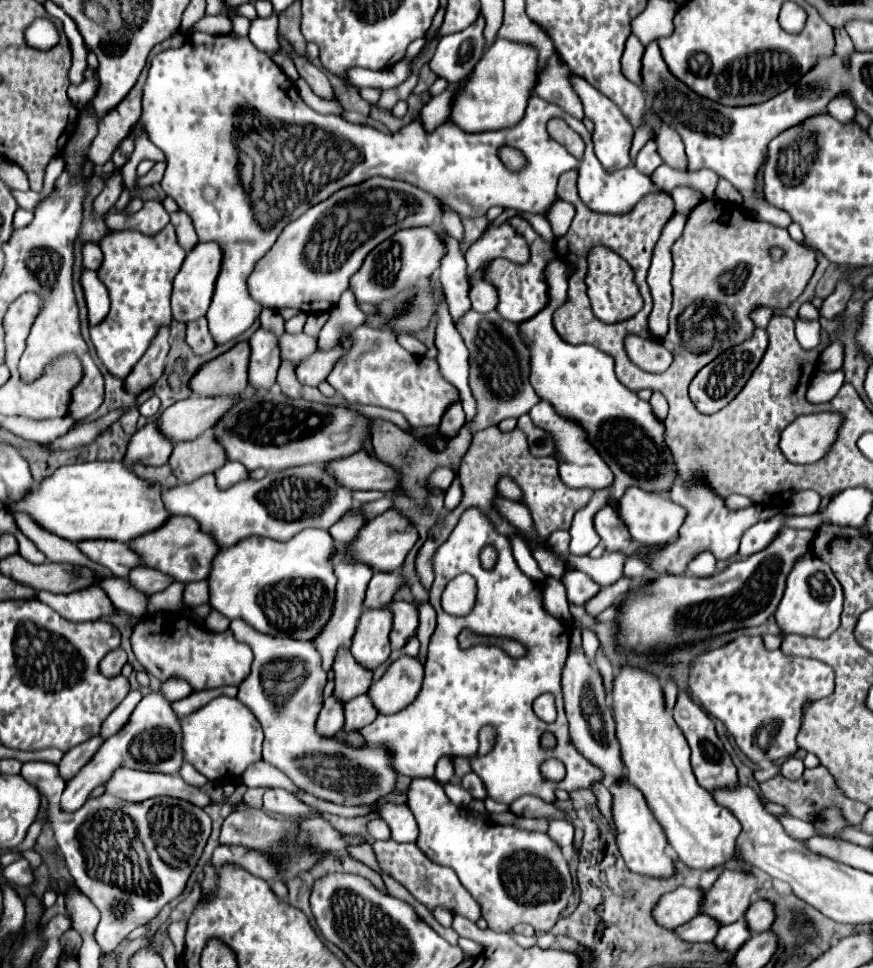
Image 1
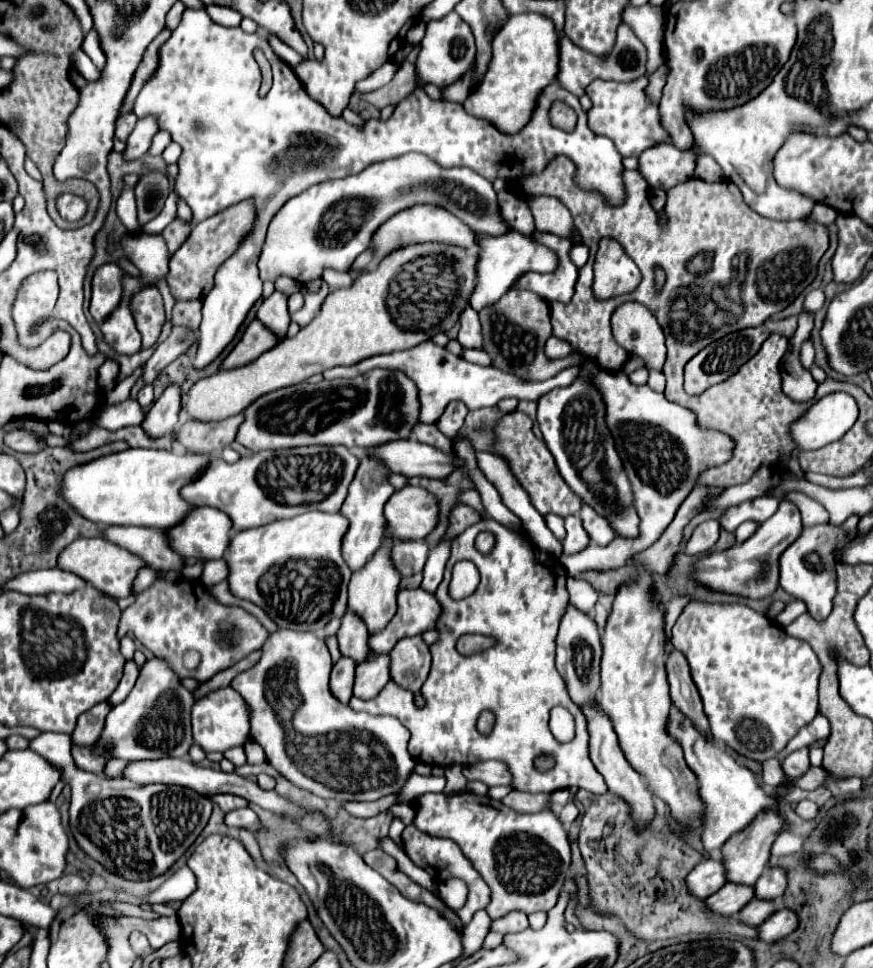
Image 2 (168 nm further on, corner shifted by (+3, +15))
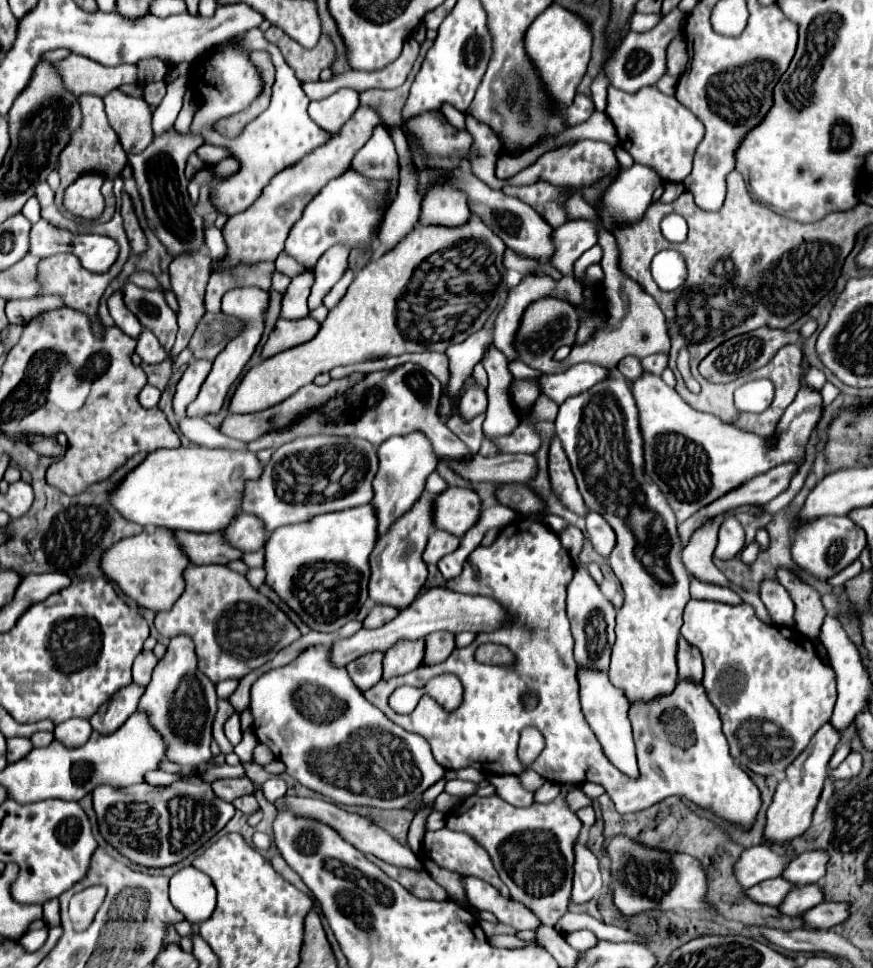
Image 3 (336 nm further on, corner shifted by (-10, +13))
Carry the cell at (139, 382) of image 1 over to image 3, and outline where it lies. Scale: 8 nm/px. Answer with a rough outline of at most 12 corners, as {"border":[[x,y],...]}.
{"border":[[126,283],[124,303],[170,351],[176,313],[162,291]]}

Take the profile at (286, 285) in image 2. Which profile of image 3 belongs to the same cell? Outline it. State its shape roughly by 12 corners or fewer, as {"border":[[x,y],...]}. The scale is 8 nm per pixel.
{"border":[[280,253],[276,269],[282,275],[294,279],[306,271],[292,257]]}

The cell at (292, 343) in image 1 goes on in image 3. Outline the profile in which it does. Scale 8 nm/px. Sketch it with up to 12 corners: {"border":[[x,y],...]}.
{"border":[[352,271],[326,293],[324,307],[332,307],[342,299],[350,283]]}

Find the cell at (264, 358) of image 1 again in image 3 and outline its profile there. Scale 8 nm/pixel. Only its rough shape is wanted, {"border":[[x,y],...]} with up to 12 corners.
{"border":[[312,269],[294,277],[282,297],[280,317],[308,317]]}

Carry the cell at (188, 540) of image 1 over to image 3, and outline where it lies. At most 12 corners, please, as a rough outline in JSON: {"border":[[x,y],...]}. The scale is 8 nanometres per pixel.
{"border":[[236,515],[222,535],[242,553],[260,551],[266,539],[254,515]]}

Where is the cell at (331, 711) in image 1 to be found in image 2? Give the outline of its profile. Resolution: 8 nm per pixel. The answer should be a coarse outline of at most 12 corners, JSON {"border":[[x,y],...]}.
{"border":[[341,657],[333,665],[331,693],[349,703],[357,663]]}

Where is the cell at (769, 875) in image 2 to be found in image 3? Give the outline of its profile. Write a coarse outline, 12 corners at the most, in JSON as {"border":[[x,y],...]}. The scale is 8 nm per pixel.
{"border":[[824,851],[796,855],[782,871],[794,885],[824,877]]}

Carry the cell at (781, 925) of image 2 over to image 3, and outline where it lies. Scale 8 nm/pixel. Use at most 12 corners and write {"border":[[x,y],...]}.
{"border":[[820,903],[802,915],[810,929],[830,929],[848,917],[844,903]]}

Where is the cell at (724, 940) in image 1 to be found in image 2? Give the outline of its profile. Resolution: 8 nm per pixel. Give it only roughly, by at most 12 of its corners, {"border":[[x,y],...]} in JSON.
{"border":[[753,899],[739,917],[747,925],[761,925],[775,913],[775,901]]}

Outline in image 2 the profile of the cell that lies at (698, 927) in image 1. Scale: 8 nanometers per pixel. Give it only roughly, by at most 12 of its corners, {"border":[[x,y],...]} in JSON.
{"border":[[727,883],[705,899],[725,917],[739,913],[755,899],[751,885]]}

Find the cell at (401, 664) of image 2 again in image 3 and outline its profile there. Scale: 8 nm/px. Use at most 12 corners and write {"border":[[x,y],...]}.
{"border":[[454,635],[426,637],[422,665],[438,665],[454,651]]}

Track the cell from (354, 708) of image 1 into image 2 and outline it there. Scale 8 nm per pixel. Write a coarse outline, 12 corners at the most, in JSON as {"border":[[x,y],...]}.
{"border":[[389,655],[357,665],[353,695],[375,697],[391,679]]}

